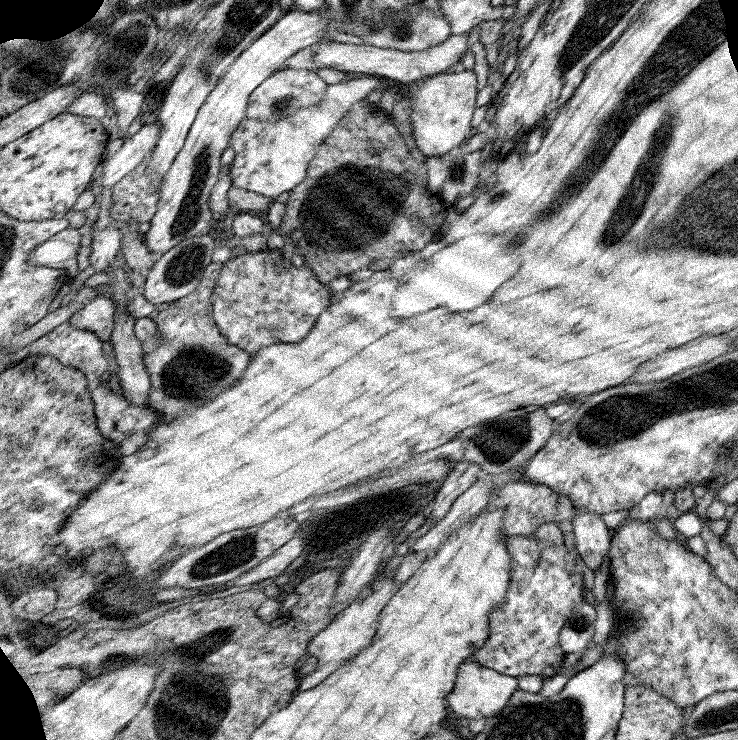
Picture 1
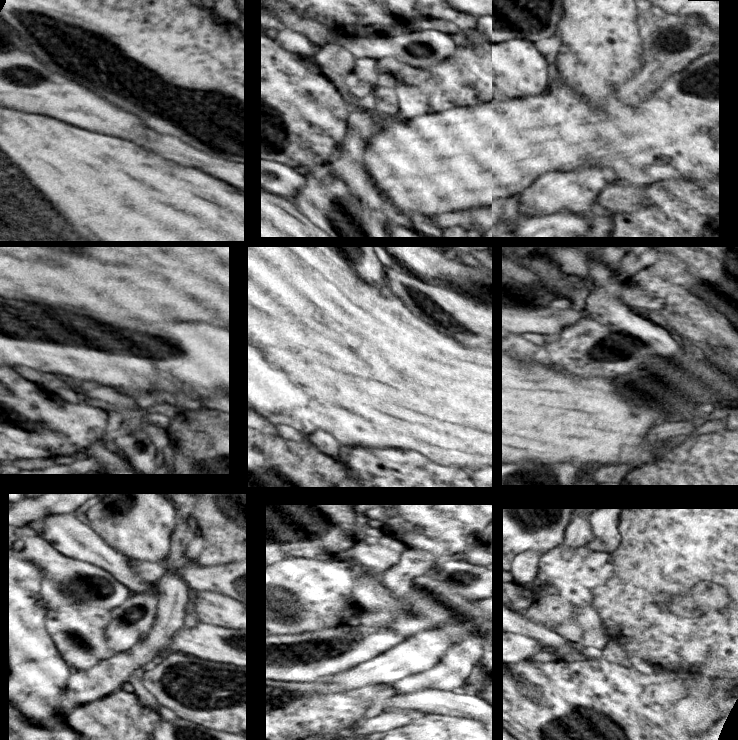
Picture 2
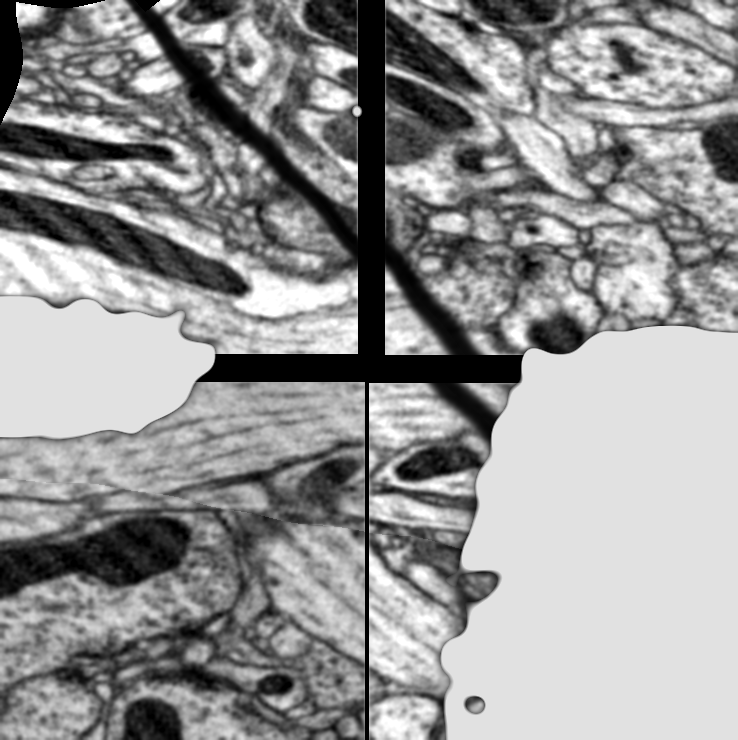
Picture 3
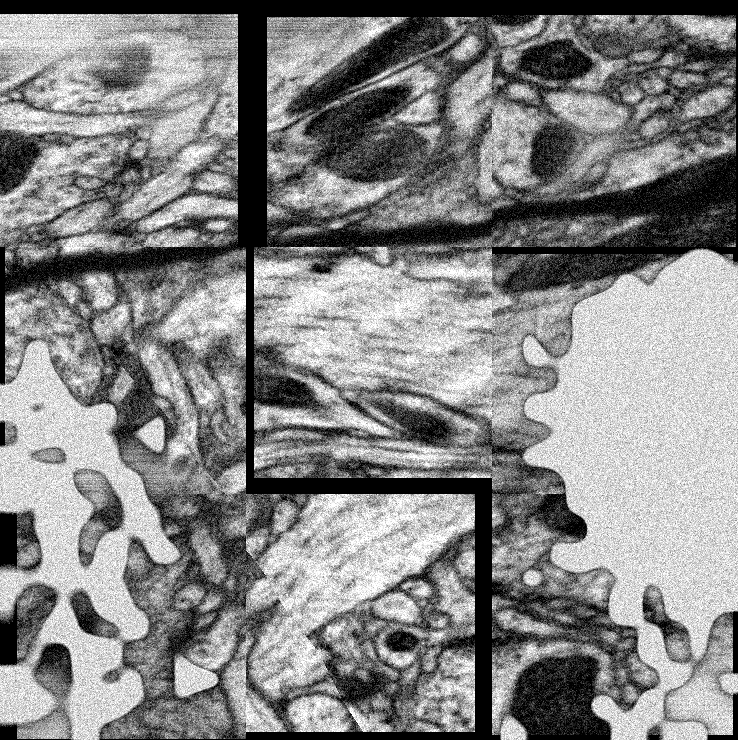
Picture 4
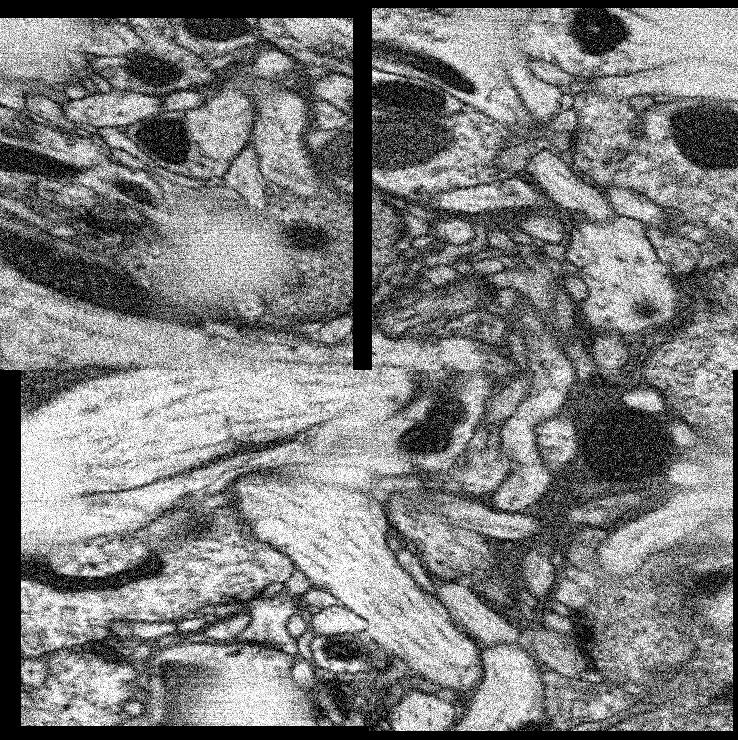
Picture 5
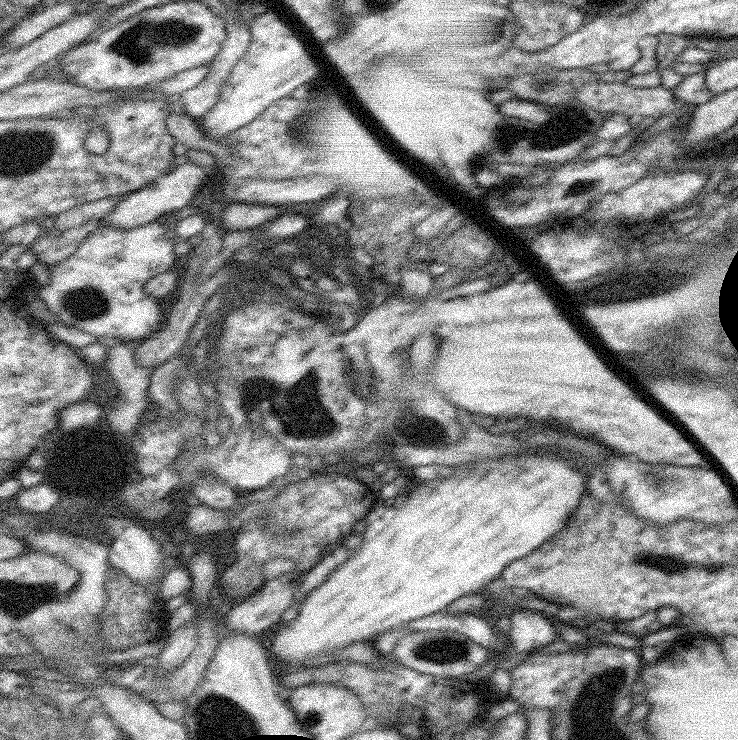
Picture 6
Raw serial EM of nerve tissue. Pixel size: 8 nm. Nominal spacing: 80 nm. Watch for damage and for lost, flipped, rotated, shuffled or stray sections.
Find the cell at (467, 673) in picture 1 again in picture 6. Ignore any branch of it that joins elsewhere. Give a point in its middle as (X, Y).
(333, 713)

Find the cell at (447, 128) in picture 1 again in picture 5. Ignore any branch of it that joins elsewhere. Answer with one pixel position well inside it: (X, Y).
(201, 143)

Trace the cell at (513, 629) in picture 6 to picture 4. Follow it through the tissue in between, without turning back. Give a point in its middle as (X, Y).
(464, 608)

